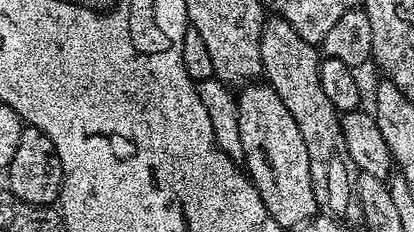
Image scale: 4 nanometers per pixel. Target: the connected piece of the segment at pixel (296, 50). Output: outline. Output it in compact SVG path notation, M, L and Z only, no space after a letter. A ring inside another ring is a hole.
M278 16L268 17L264 21L261 64L265 81L275 89L277 96L281 96L281 104L289 108L289 116L293 116L293 120L297 120L297 128L301 128L305 148L309 148L309 172L320 211L327 216L343 216L353 206L353 170L343 149L340 111L329 104L321 88L320 61L320 51L312 43L301 40L293 24Z

